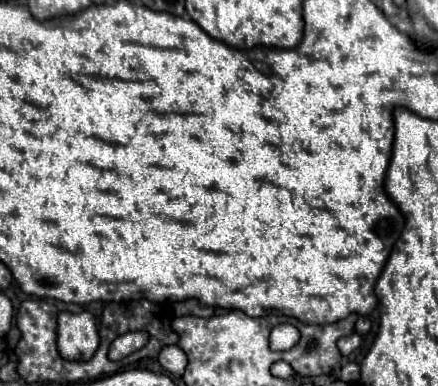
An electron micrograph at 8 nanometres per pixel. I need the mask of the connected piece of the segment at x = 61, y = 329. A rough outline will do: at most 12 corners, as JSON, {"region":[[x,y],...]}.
{"region":[[59,312],[57,346],[65,360],[91,360],[95,316]]}

